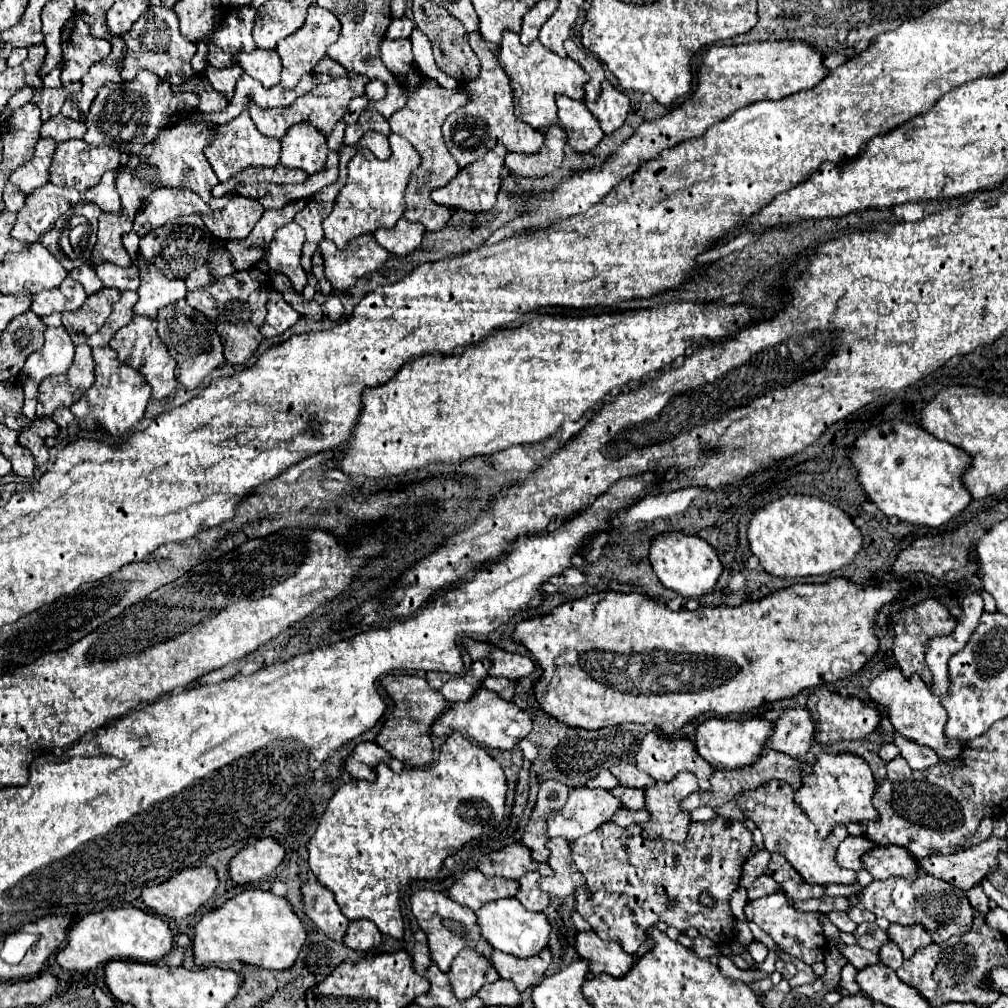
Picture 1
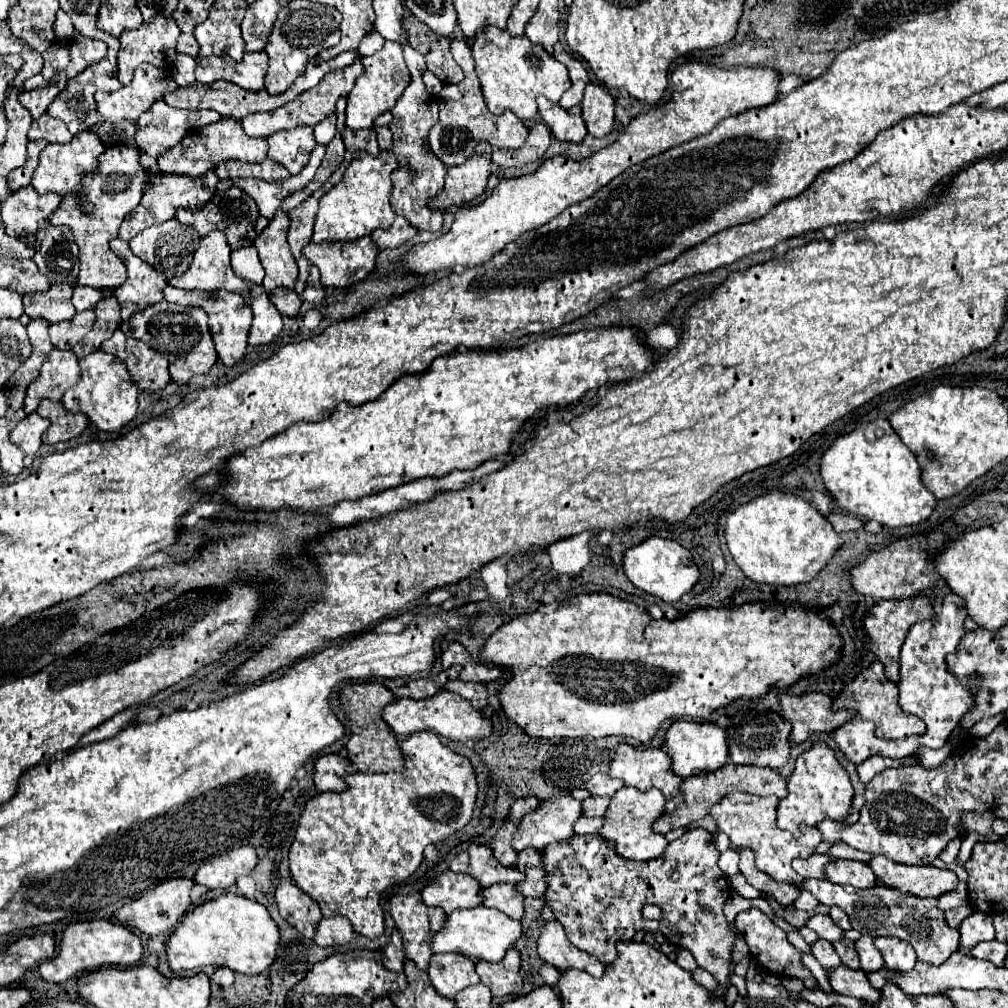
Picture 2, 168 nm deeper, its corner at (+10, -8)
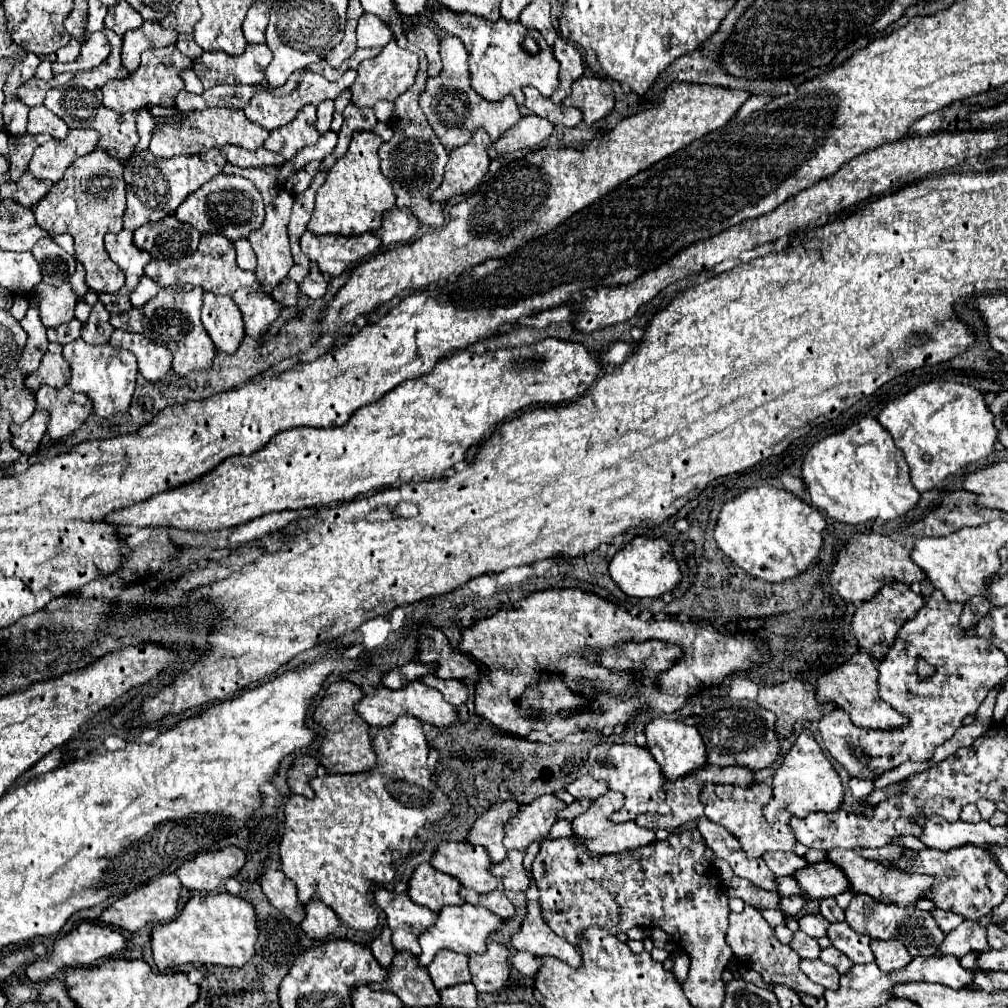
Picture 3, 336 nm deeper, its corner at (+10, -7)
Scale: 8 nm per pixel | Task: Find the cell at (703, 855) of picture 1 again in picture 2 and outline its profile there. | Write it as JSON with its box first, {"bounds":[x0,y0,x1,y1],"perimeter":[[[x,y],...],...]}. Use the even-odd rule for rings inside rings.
{"bounds":[542,830,736,998],"perimeter":[[[686,830],[682,838],[668,844],[662,858],[650,862],[620,858],[596,834],[576,836],[570,842],[554,842],[546,846],[542,858],[548,884],[544,894],[546,904],[576,948],[596,956],[602,964],[610,964],[616,958],[616,942],[630,940],[644,928],[658,930],[670,944],[694,954],[698,966],[718,980],[714,998],[724,998],[730,988],[732,944],[736,936],[722,914],[724,902],[730,898],[730,884],[718,868],[720,852],[708,830]],[[644,904],[660,906],[662,918],[642,918]]]}

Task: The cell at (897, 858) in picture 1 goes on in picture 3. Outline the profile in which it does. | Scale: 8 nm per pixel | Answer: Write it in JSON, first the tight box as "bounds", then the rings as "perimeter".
{"bounds":[794,861,850,899],"perimeter":[[[832,861],[812,863],[806,869],[802,869],[802,873],[796,873],[794,877],[802,885],[802,891],[808,899],[834,897],[834,895],[850,889],[848,877]]]}

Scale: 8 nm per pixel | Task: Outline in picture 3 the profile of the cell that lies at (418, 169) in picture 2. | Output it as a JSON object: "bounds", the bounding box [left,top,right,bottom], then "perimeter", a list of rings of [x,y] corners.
{"bounds":[378,45,448,227],"perimeter":[[[410,45],[410,51],[414,51],[420,59],[418,77],[416,77],[416,83],[402,97],[398,97],[398,101],[394,101],[394,113],[390,117],[390,127],[394,131],[394,137],[388,143],[384,143],[378,153],[382,159],[382,173],[392,181],[392,187],[396,193],[396,207],[400,207],[400,209],[406,207],[420,219],[420,223],[438,227],[436,217],[444,225],[442,205],[436,205],[430,199],[430,193],[434,193],[438,189],[438,185],[442,183],[444,167],[448,163],[448,151],[442,147],[438,137],[434,137],[434,131],[430,129],[426,115],[422,113],[422,109],[418,105],[418,97],[426,89],[426,81],[428,81],[426,55],[414,45]]]}

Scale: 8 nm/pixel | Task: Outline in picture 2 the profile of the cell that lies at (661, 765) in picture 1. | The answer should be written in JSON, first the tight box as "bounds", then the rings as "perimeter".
{"bounds":[610,744,682,814],"perimeter":[[[620,744],[616,746],[616,754],[610,762],[610,776],[614,778],[622,778],[624,786],[632,786],[636,790],[650,790],[650,788],[658,788],[662,790],[664,798],[666,798],[666,806],[664,806],[664,814],[672,814],[676,810],[678,804],[682,804],[682,796],[678,792],[678,784],[682,782],[682,778],[672,774],[672,762],[670,756],[662,750],[662,748],[634,748],[630,744]]]}

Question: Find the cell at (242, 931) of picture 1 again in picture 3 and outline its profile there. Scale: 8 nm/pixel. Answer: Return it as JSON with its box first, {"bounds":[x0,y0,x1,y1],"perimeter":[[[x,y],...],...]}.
{"bounds":[152,893,260,971],"perimeter":[[[194,893],[176,921],[152,929],[152,953],[160,971],[184,963],[244,967],[254,957],[260,927],[256,909],[242,897],[230,893]]]}

